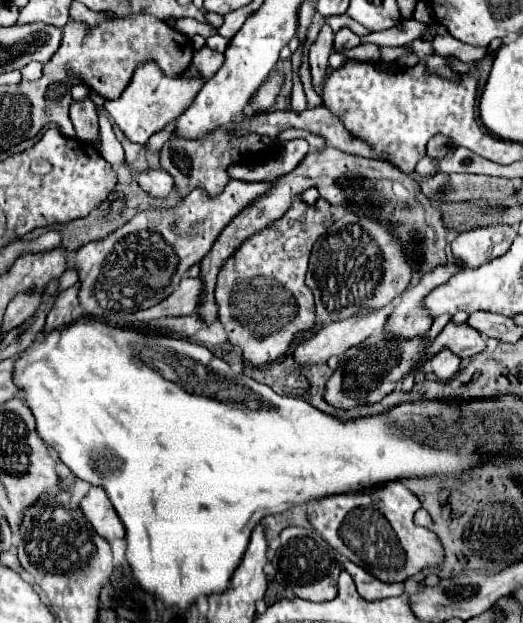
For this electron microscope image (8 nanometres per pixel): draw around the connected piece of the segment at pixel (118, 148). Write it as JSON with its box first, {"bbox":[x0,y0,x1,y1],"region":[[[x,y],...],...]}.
{"bbox":[95,114,125,166],"region":[[[105,114],[99,116],[99,138],[95,140],[95,146],[99,144],[99,152],[101,156],[111,164],[111,166],[121,166],[125,162],[125,152],[123,146],[119,144],[119,140],[115,138],[113,134],[113,128],[111,128],[111,122]]]}

